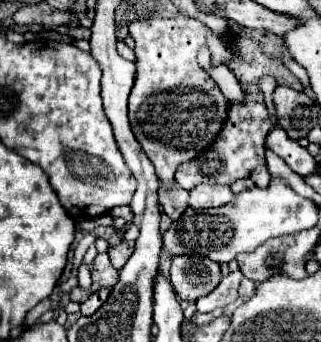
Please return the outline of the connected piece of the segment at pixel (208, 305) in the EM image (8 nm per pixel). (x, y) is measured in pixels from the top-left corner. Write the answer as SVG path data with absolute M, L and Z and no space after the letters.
M228 273L210 295L196 301L196 307L200 307L200 313L210 313L218 307L226 307L232 301L236 301L240 279L242 279L240 273Z

